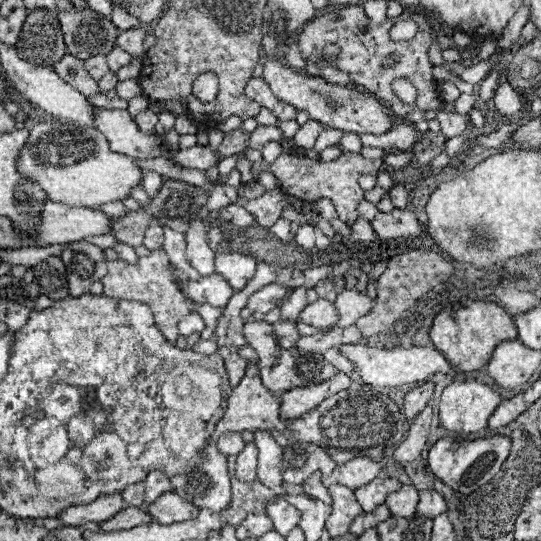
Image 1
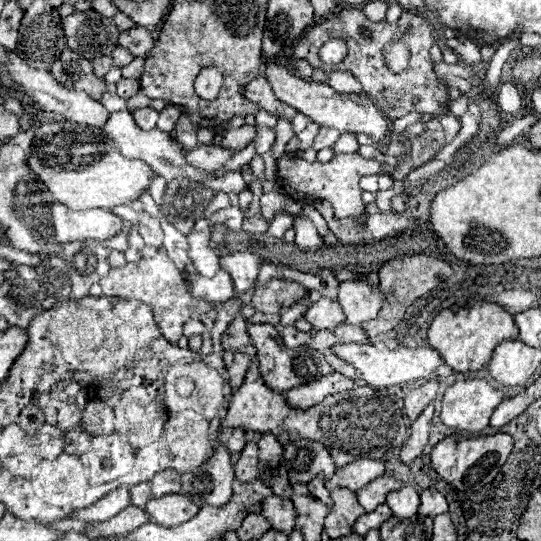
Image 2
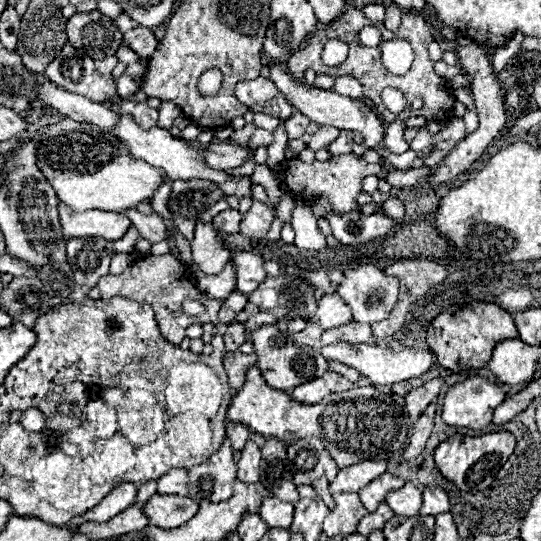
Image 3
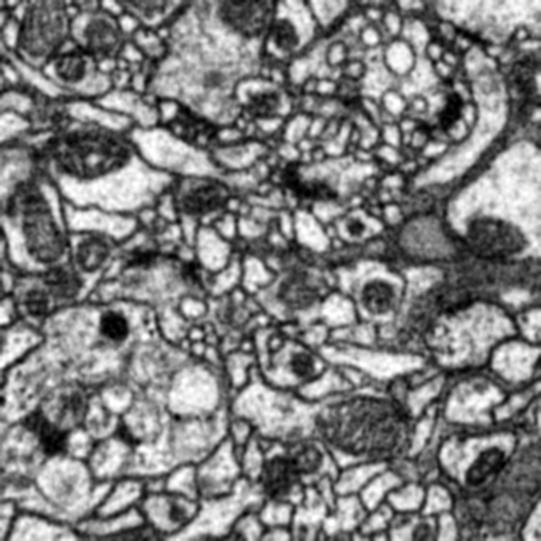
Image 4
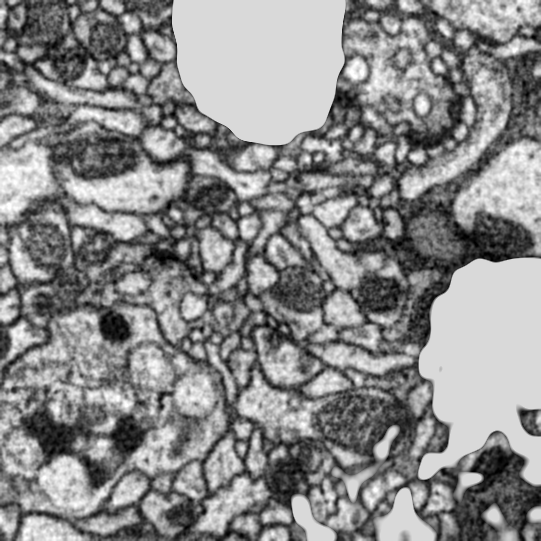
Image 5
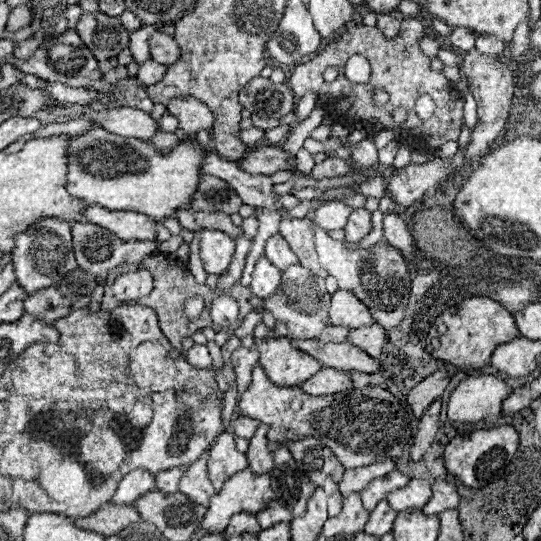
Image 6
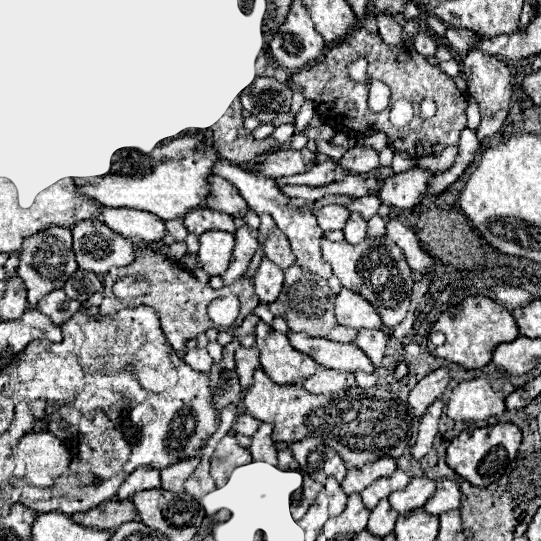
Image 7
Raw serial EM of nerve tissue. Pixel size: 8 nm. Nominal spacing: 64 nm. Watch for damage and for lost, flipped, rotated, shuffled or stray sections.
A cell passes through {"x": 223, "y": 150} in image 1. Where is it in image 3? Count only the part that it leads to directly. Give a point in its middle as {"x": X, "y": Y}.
{"x": 242, "y": 136}

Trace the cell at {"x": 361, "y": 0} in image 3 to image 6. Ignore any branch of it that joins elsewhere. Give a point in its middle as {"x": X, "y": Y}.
{"x": 381, "y": 1}

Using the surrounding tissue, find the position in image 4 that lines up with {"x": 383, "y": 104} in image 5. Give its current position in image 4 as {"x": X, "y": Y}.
{"x": 383, "y": 104}

